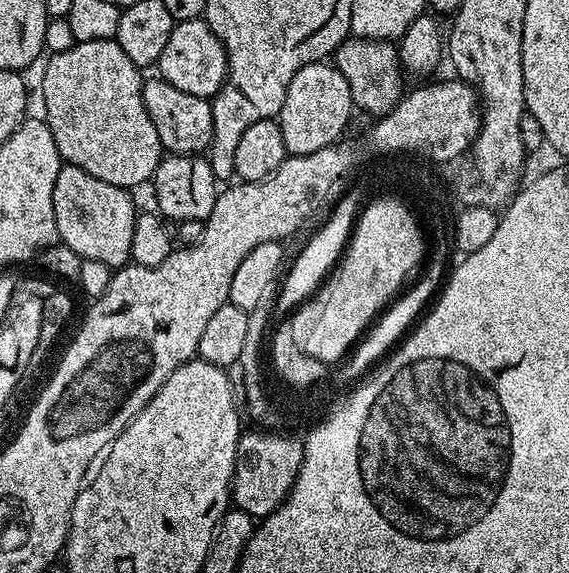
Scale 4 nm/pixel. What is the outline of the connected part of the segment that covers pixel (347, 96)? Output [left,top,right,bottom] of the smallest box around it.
[279,62,355,155]

